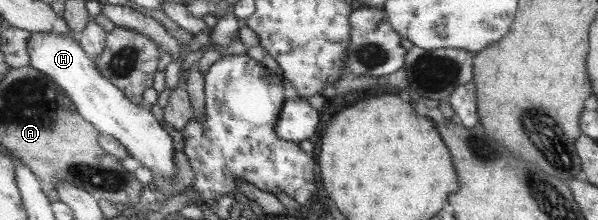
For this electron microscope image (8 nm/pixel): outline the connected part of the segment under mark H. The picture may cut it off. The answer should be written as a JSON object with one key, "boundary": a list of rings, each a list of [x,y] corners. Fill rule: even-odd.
{"boundary":[[[31,33],[29,50],[30,66],[57,83],[74,100],[79,114],[97,127],[103,136],[111,136],[121,142],[130,157],[139,165],[147,166],[154,176],[169,180],[175,176],[176,166],[172,155],[177,148],[174,147],[173,136],[155,118],[151,107],[135,103],[127,98],[123,90],[107,80],[79,42],[61,34]]]}

